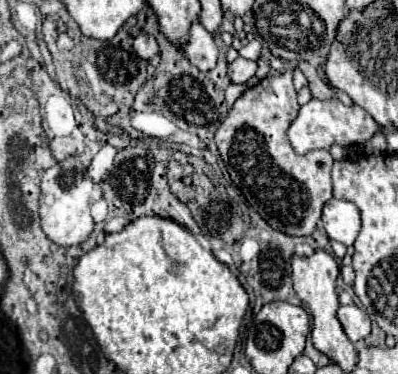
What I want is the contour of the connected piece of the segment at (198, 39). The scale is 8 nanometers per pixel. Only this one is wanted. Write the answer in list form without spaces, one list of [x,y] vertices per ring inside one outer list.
[[[193,22],[191,30],[189,30],[189,42],[185,46],[185,54],[187,54],[189,62],[203,72],[215,68],[219,48],[213,42],[211,34],[207,34],[207,30],[199,22]]]

